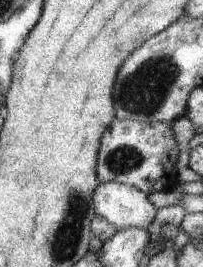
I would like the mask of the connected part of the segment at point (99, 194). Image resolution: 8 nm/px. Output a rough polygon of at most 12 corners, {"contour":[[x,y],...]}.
{"contour":[[116,181],[94,191],[95,214],[117,232],[147,230],[158,209],[145,192]]}

